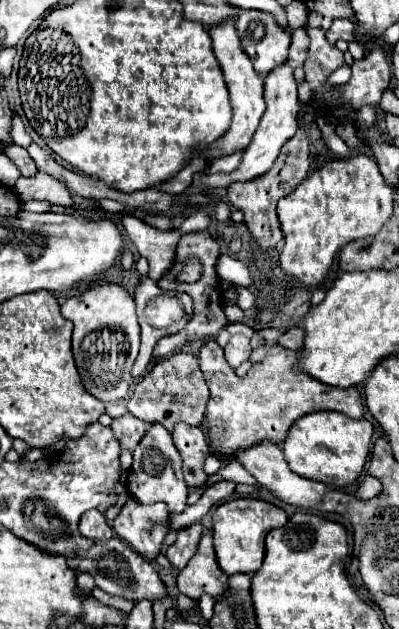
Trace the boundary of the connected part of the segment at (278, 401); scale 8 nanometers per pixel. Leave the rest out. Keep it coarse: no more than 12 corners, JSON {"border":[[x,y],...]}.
{"border":[[214,339],[200,349],[206,437],[230,463],[280,445],[312,411],[362,417],[356,387],[294,373],[272,345],[244,377]]}

